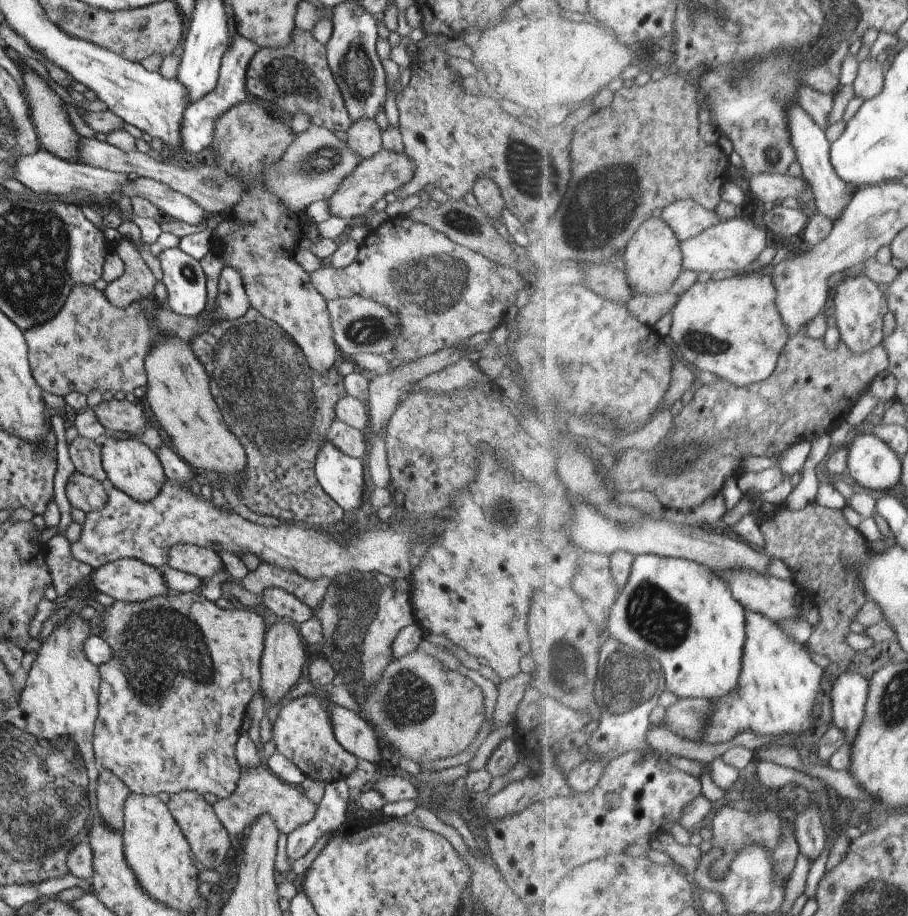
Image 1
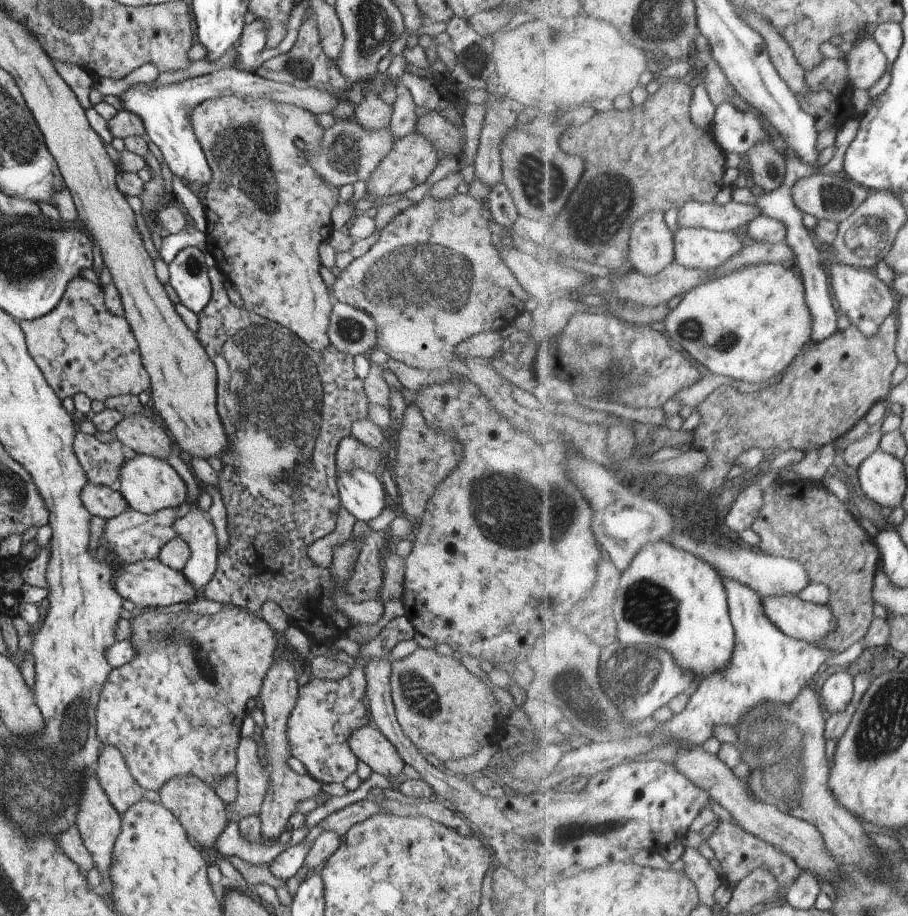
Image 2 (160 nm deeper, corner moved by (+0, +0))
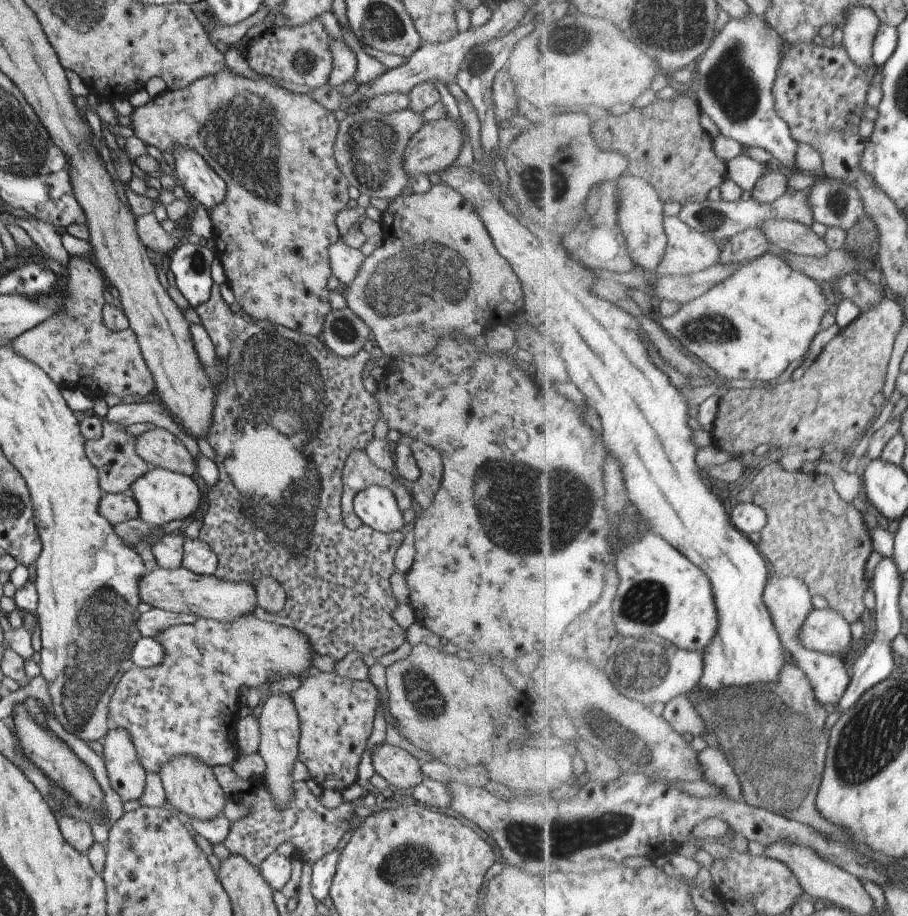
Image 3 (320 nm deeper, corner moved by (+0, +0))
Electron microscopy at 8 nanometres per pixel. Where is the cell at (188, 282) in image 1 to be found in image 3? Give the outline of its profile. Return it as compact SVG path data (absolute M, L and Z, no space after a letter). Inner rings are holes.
M186 243L175 248L173 254L165 259L165 267L171 270L176 289L193 308L209 298L212 258L209 248Z

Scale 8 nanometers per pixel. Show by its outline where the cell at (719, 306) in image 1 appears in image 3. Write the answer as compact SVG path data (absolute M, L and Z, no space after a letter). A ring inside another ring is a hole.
M769 250L759 258L743 263L728 279L681 305L670 317L662 317L660 322L661 328L713 368L720 378L769 381L779 378L791 362L805 357L813 338L822 330L822 320L827 310L829 302L819 282L808 273L794 269L783 254Z

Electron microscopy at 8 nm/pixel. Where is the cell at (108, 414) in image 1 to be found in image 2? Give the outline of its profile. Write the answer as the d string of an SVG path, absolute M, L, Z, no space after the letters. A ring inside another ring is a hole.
M148 412L125 415L113 428L114 436L128 453L152 456L162 461L176 453L174 444L162 424Z

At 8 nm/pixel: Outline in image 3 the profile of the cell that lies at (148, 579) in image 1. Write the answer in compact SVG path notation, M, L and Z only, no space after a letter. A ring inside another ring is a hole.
M183 567L174 569L153 569L139 579L138 597L153 609L170 613L187 613L199 619L211 619L219 622L233 622L253 612L256 606L256 588L243 581L217 580L216 576L193 574Z

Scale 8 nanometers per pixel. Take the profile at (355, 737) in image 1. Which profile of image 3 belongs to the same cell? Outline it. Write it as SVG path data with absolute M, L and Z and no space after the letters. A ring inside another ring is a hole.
M384 742L380 747L369 748L369 752L373 772L384 778L396 792L408 793L424 779L420 768L422 762L399 747Z

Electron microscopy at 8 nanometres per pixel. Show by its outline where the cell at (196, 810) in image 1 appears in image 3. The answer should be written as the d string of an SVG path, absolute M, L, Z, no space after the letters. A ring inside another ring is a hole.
M175 755L170 761L161 764L157 774L164 790L165 805L186 822L187 818L212 819L219 815L224 807L224 794L213 776L212 767L194 756Z

